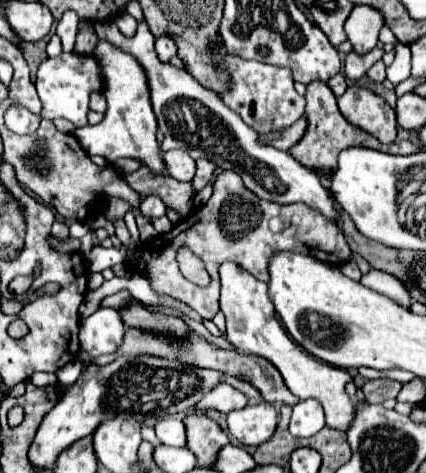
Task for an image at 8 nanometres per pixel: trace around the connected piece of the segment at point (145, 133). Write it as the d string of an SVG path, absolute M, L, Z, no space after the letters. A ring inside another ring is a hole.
M100 39L92 55L102 63L102 91L108 103L104 119L98 125L86 125L74 131L74 137L88 155L100 155L108 163L114 163L120 157L134 157L144 161L152 173L166 173L160 145L156 141L156 117L150 103L150 89L146 73L134 55L122 51L114 43Z

